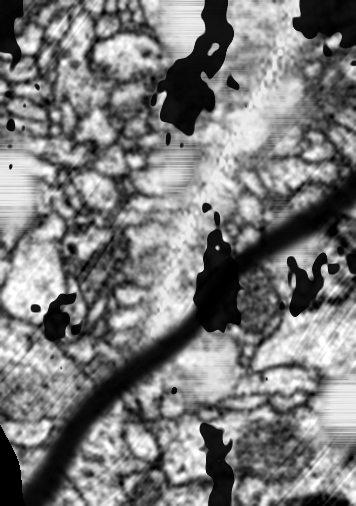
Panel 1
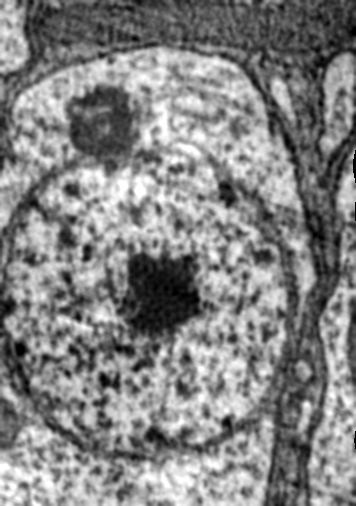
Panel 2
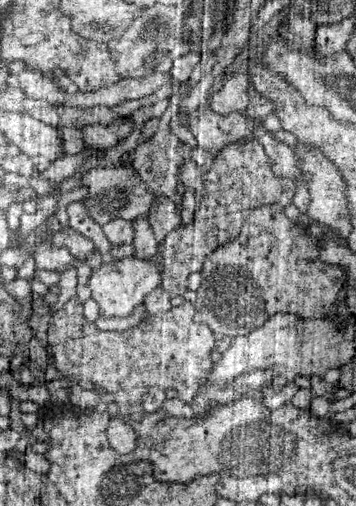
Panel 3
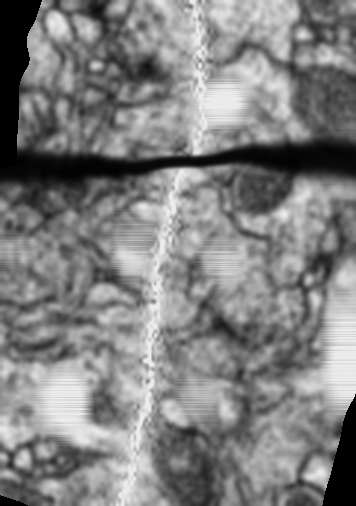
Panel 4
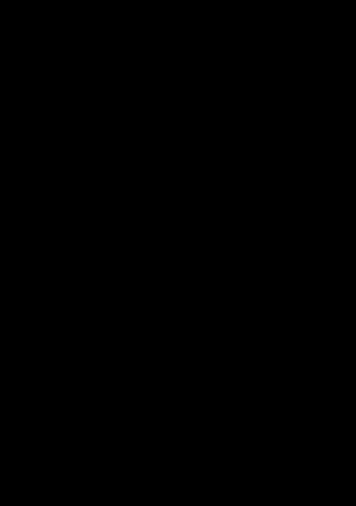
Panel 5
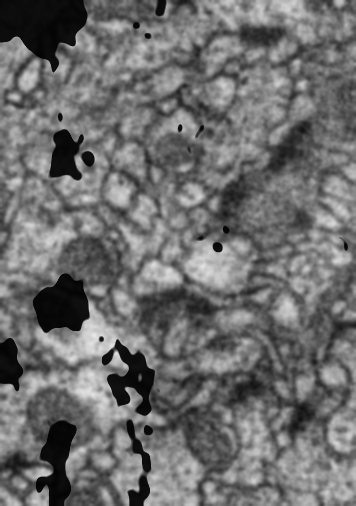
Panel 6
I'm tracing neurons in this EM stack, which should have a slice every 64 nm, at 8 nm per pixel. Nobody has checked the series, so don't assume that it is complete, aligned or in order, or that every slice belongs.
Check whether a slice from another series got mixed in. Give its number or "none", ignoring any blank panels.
2

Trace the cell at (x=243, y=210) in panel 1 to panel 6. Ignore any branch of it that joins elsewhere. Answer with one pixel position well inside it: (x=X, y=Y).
(x=130, y=159)

